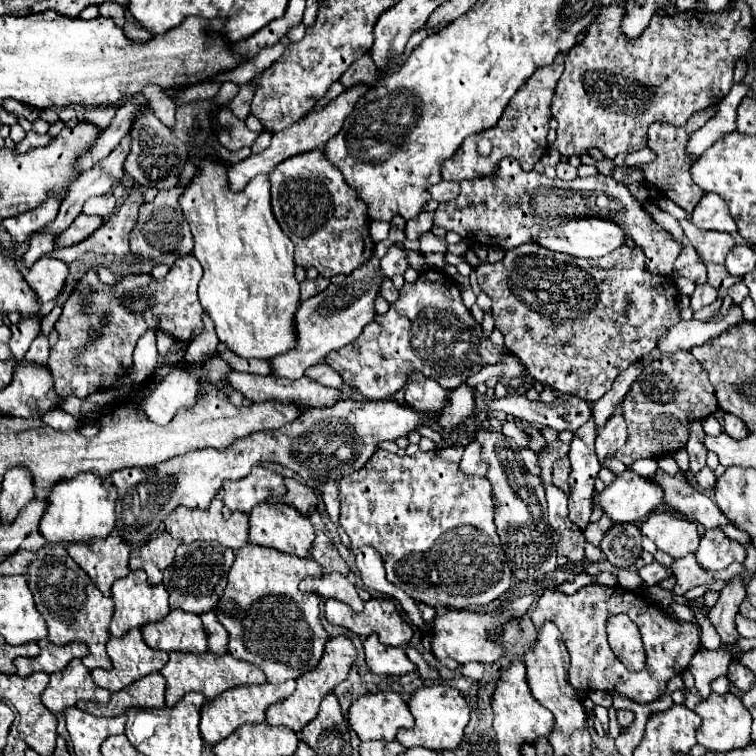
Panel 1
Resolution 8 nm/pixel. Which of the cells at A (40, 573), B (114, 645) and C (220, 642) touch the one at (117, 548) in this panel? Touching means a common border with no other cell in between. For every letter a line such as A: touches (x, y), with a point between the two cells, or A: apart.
A: touches (88, 576)
B: apart
C: apart

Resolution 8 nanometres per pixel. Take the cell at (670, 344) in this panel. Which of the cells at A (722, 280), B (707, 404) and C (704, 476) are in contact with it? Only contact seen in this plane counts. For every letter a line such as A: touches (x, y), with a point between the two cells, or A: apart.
A: apart
B: touches (676, 352)
C: apart

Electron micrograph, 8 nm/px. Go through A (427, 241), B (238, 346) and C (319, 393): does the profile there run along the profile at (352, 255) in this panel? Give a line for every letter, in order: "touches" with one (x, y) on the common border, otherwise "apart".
A: apart
B: touches (279, 224)
C: apart

